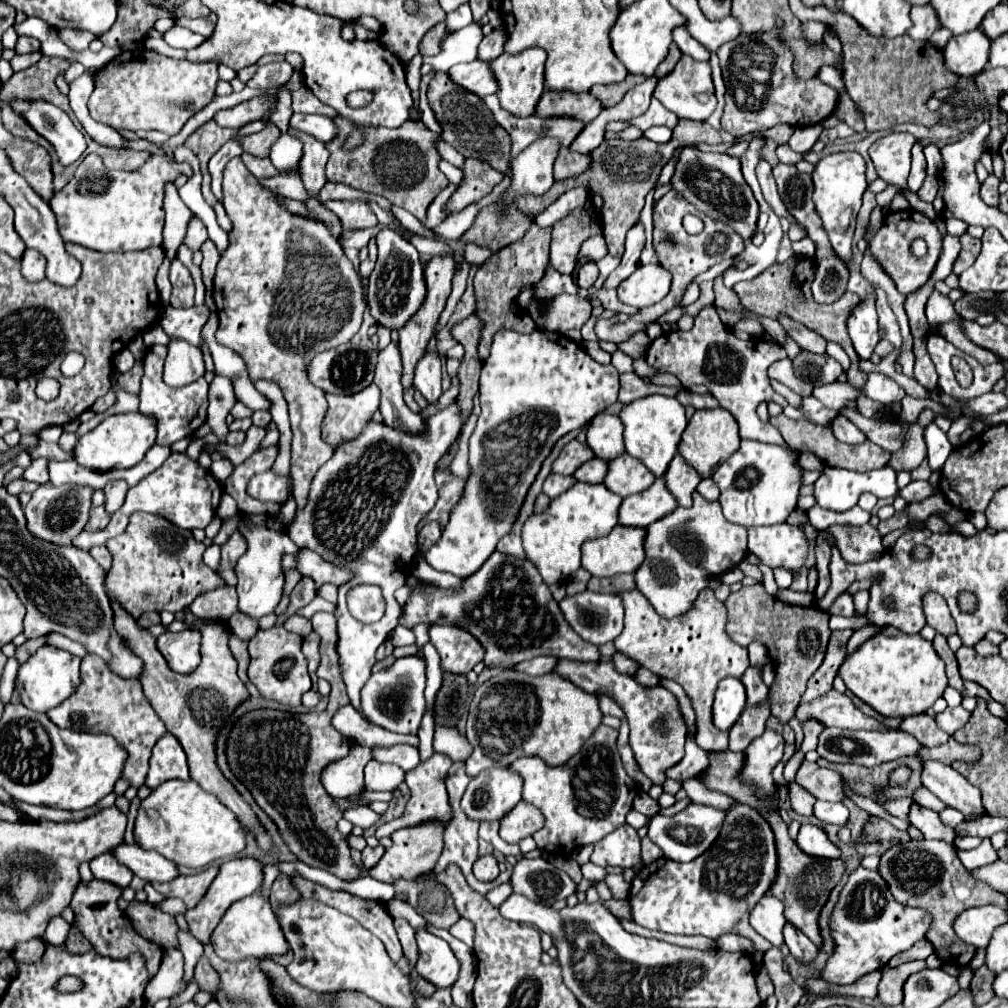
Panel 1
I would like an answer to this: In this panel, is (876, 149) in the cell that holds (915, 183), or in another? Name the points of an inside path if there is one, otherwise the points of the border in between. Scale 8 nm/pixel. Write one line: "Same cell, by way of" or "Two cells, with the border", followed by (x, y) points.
Two cells, with the border (907, 189), (907, 179), (910, 175), (911, 170), (911, 151), (912, 148), (917, 144), (917, 141)

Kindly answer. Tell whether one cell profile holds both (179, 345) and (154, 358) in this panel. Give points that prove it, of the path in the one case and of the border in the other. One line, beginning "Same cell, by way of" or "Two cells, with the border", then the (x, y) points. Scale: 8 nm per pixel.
Two cells, with the border (167, 347), (167, 356), (163, 367), (163, 381), (168, 386), (171, 386), (172, 388), (181, 388), (204, 377)

